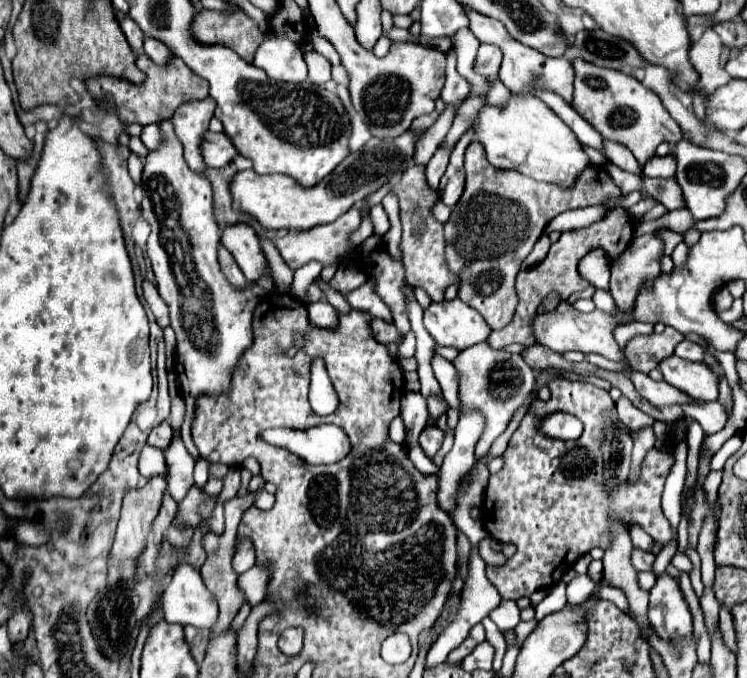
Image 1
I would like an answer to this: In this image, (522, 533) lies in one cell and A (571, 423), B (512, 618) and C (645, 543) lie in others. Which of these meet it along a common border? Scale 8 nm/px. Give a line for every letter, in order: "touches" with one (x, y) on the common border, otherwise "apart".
A: touches (556, 438)
B: touches (509, 599)
C: touches (644, 529)

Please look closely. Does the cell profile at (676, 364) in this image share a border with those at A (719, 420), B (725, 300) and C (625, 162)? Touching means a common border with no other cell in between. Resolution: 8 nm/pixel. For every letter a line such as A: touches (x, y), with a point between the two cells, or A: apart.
A: touches (705, 402)
B: apart
C: apart

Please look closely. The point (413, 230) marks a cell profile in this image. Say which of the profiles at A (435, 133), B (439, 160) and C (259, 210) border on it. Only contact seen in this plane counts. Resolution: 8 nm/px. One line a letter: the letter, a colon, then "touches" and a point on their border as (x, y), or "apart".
A: touches (419, 164)
B: touches (427, 181)
C: touches (404, 171)

